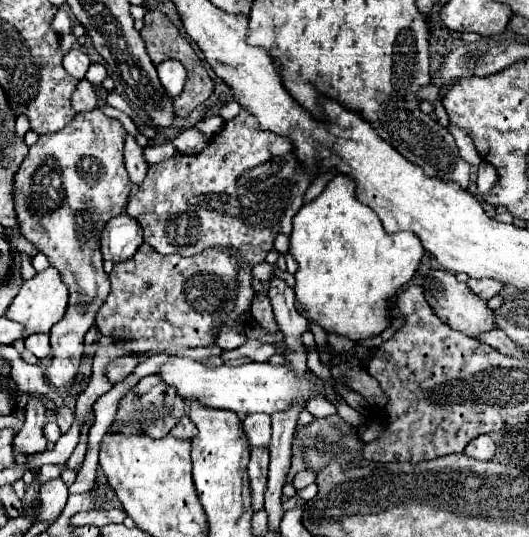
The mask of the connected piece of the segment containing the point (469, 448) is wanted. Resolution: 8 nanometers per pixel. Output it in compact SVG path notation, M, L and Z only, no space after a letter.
M480 435L480 437L472 439L472 441L466 445L466 449L464 449L464 453L466 453L468 457L480 459L480 461L490 461L490 459L494 457L494 451L496 451L494 441L492 441L488 435Z

